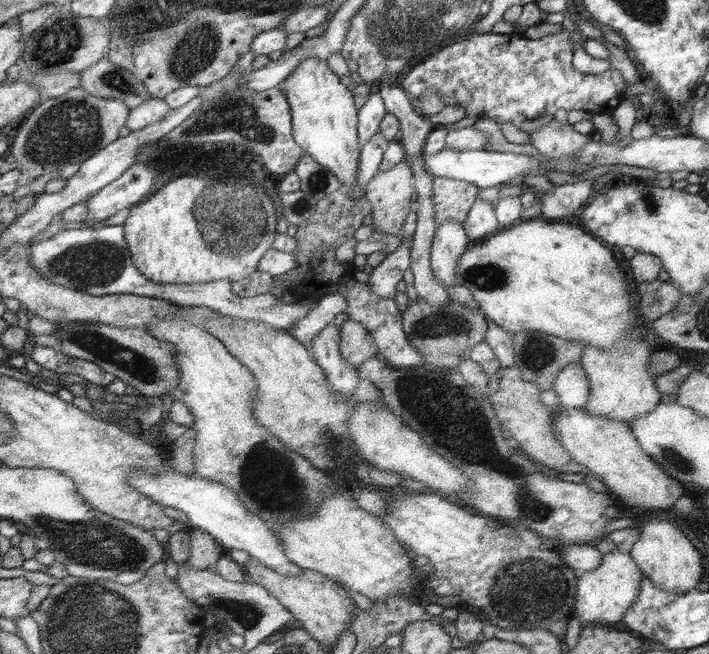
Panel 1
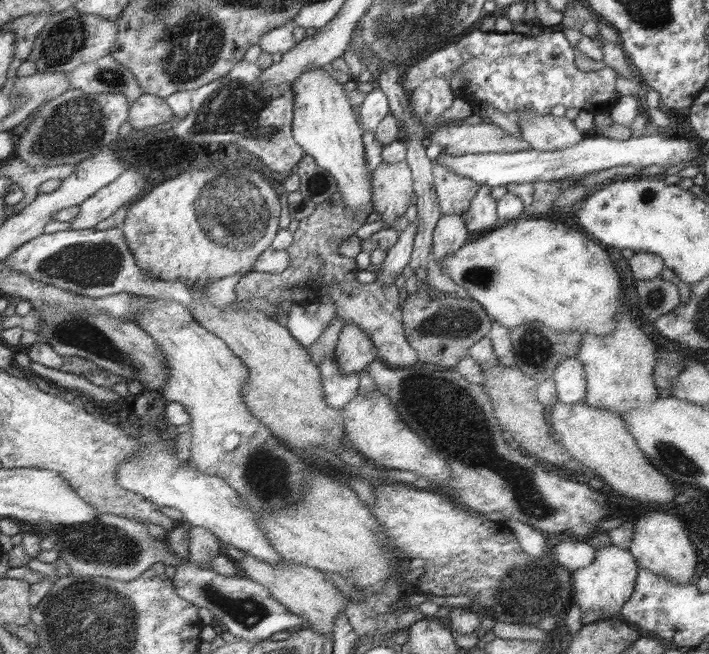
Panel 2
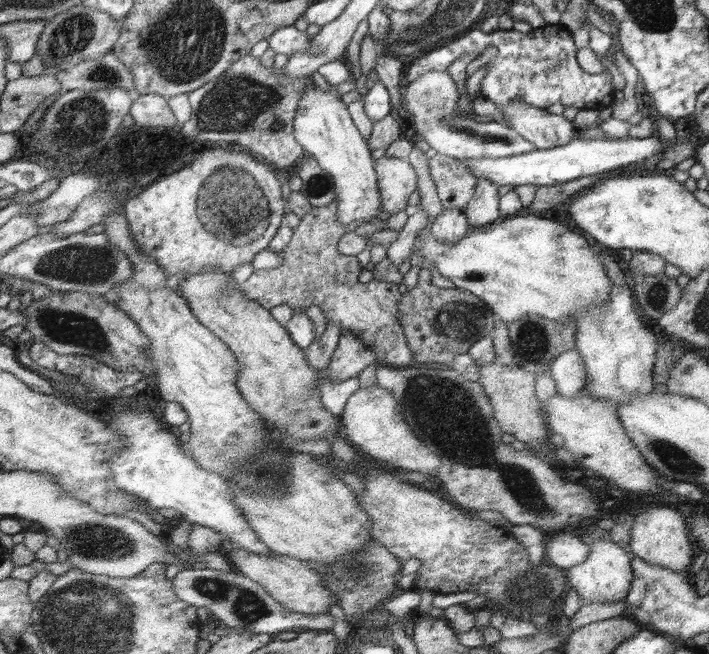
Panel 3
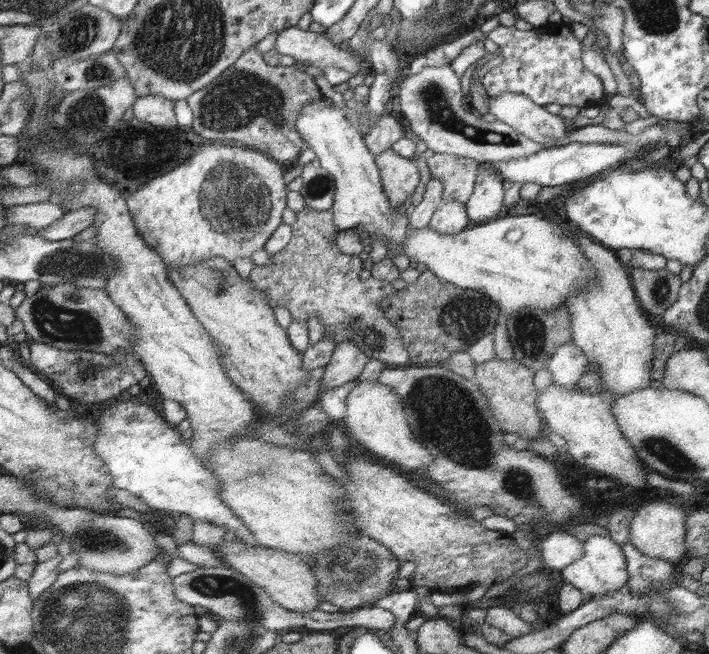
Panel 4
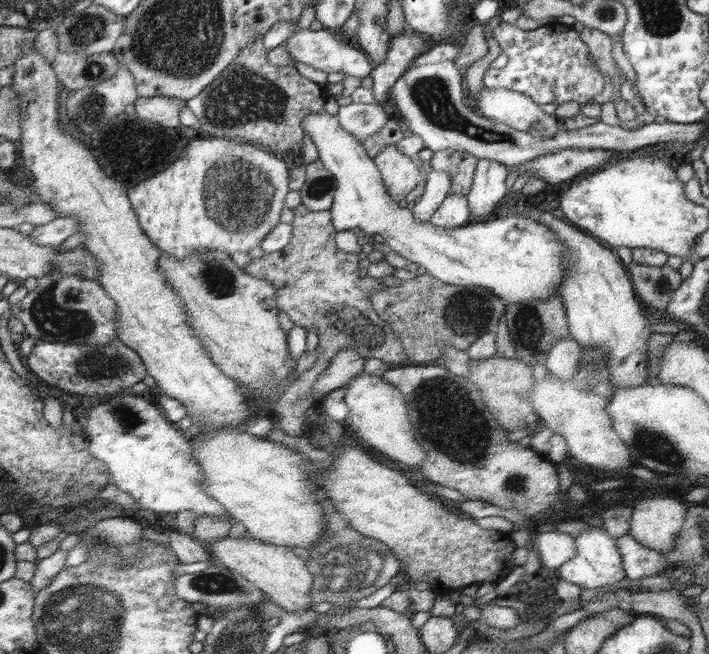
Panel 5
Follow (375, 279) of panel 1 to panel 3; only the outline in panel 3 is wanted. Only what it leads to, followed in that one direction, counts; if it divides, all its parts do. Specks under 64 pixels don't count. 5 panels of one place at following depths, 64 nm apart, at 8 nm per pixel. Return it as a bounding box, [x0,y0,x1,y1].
[387,208,429,267]

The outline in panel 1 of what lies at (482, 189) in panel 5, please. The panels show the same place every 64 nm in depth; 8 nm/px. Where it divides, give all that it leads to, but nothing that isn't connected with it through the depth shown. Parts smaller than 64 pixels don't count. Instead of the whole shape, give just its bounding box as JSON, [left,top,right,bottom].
[463,200,501,243]

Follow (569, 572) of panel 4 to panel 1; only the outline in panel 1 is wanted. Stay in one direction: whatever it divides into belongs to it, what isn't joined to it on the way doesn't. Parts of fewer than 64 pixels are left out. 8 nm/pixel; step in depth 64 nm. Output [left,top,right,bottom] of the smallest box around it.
[576,550,644,627]

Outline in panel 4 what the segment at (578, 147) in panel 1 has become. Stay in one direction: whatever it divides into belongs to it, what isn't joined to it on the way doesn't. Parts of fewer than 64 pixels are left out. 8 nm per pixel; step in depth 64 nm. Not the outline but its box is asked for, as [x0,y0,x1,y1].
[488,92,573,147]

